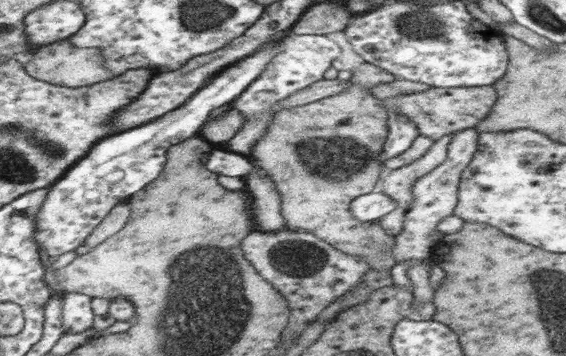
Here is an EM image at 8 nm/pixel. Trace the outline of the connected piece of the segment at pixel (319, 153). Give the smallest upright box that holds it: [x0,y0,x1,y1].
[253,85,398,317]

